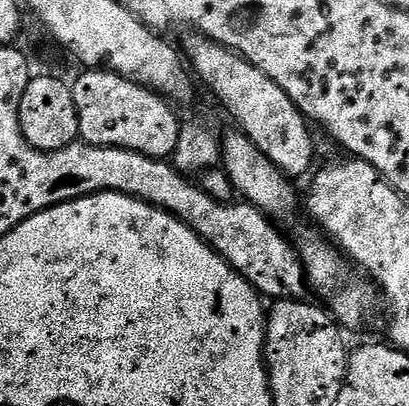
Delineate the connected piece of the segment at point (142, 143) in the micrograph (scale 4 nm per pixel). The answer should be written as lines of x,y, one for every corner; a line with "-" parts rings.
87,70
71,86
71,95
79,109
79,138
91,146
112,146
122,150
141,152
150,158
170,159
177,148
181,118
175,115
176,107
161,94
147,86
129,81
108,70

